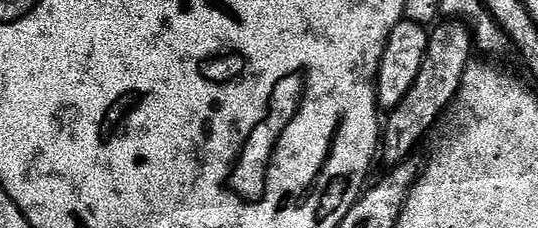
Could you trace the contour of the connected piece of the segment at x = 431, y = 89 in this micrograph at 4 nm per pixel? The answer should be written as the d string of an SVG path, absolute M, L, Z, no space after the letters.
M460 23L443 24L437 24L429 32L429 45L424 53L423 65L411 89L385 116L384 130L380 135L380 155L387 159L387 164L404 163L411 158L410 150L417 145L418 138L428 134L437 125L438 118L446 110L446 114L451 110L457 100L458 90L462 88L466 68L471 66L470 49L473 50L474 41L469 28Z

